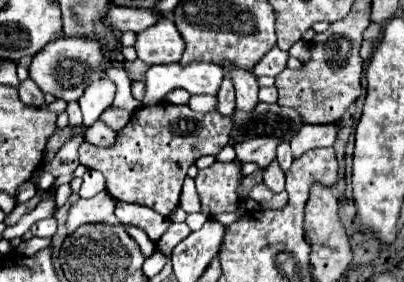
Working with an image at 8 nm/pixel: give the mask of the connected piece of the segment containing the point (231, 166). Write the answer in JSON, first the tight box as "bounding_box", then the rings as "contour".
{"bounding_box":[196,162,242,218],"contour":[[[214,162],[208,168],[198,170],[196,190],[202,202],[202,214],[214,218],[224,212],[234,212],[238,208],[238,190],[242,186],[242,164],[234,162]]]}

